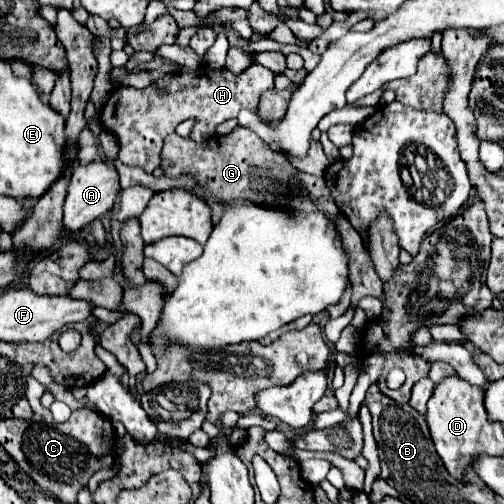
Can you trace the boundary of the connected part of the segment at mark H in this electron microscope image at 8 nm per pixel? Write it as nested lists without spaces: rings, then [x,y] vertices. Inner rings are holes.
[[[252,64],[242,74],[234,74],[226,68],[222,70],[212,70],[206,66],[200,66],[198,70],[182,68],[178,74],[166,76],[144,90],[136,90],[132,86],[116,88],[110,94],[106,106],[102,108],[100,122],[102,128],[116,134],[120,144],[118,158],[122,160],[122,164],[140,166],[146,172],[154,172],[160,166],[160,150],[164,138],[172,134],[180,122],[192,118],[196,124],[192,126],[190,138],[194,142],[204,142],[206,136],[214,134],[214,128],[220,122],[236,118],[240,110],[256,112],[260,94],[266,88],[274,88],[272,80],[274,80],[272,70],[260,64]],[[160,86],[166,88],[164,96],[158,94]]]

